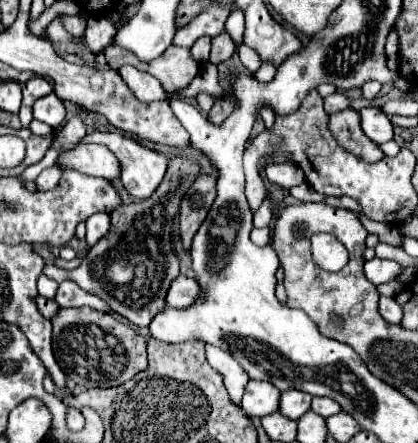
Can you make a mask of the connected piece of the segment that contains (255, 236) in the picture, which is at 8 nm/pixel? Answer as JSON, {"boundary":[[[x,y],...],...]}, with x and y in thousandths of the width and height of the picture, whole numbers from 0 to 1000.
{"boundary":[[[641,512],[622,517],[605,515],[598,526],[598,540],[615,555],[634,555],[648,542],[648,519]]]}

